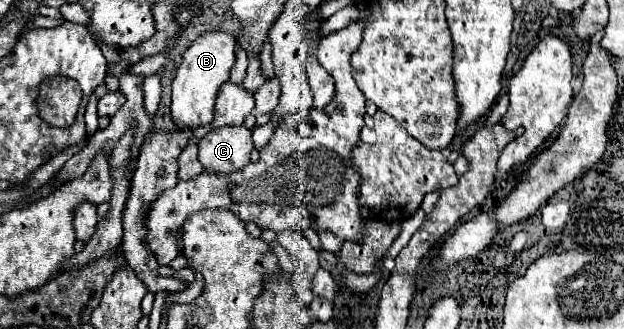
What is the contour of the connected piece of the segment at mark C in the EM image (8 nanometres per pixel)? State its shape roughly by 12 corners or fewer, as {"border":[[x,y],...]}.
{"border":[[220,127],[198,141],[206,173],[250,163],[250,129]]}

